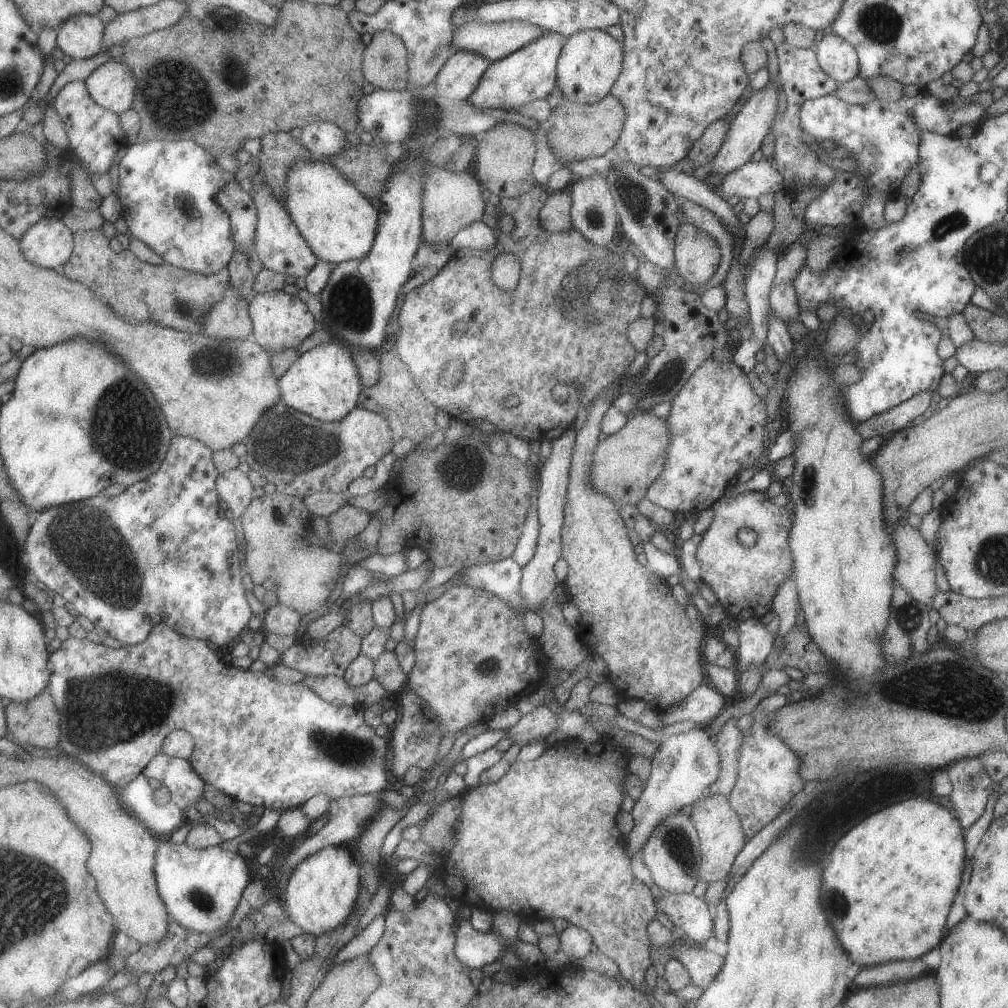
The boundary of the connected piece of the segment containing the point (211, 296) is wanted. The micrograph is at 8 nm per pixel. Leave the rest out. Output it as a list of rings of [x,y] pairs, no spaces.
[[[83,229],[73,235],[76,247],[72,259],[61,268],[63,274],[97,292],[121,320],[129,320],[131,324],[153,321],[183,332],[203,333],[207,315],[226,298],[231,284],[229,267],[204,275],[167,262],[153,265],[139,260],[129,249],[120,253],[111,251],[110,238],[101,229]]]

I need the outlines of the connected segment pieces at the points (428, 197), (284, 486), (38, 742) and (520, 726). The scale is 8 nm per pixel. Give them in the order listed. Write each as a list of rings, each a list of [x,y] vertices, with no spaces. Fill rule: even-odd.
[[[431,167],[429,170],[430,177],[426,180],[424,194],[424,244],[431,249],[437,244],[441,244],[444,240],[449,244],[452,238],[466,226],[474,222],[481,221],[486,211],[487,202],[483,200],[483,184],[477,175],[469,171],[461,171],[460,173],[450,171],[447,168],[440,169]]]
[[[281,402],[263,415],[248,436],[245,460],[282,493],[302,499],[311,493],[340,493],[393,450],[393,433],[387,418],[361,406],[343,420],[325,422]]]
[[[49,691],[36,699],[7,702],[10,738],[22,748],[29,746],[59,750],[61,713]]]
[[[543,704],[527,713],[518,723],[510,725],[505,737],[513,744],[521,744],[521,748],[531,741],[545,740],[547,736],[559,730],[559,720]]]

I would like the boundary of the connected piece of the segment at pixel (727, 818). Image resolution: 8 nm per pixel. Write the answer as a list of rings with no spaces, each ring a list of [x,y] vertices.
[[[716,794],[703,796],[692,805],[688,817],[691,819],[698,836],[700,850],[700,880],[713,882],[727,876],[733,859],[745,844],[745,835],[737,813],[730,807],[728,797]]]

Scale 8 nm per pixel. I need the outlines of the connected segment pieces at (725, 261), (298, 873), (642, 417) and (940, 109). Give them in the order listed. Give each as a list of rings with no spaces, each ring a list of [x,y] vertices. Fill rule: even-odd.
[[[684,194],[675,195],[678,208],[681,208],[681,219],[686,219],[693,223],[697,228],[712,236],[720,248],[720,263],[717,270],[710,276],[708,281],[696,287],[690,287],[689,283],[681,282],[681,290],[685,293],[695,293],[701,295],[707,289],[713,286],[721,285],[731,264],[731,250],[733,248],[733,238],[731,233],[721,224],[721,221],[710,210],[696,205],[690,201]]]
[[[329,845],[307,856],[292,872],[286,888],[286,907],[289,920],[297,924],[305,933],[321,936],[326,932],[335,931],[337,927],[348,923],[356,911],[361,892],[362,866],[355,862],[355,856],[345,845]]]
[[[635,411],[622,429],[606,436],[594,448],[590,483],[609,496],[615,505],[639,503],[649,485],[661,474],[669,441],[670,430],[666,427],[666,418],[653,415],[652,411]]]
[[[918,92],[909,98],[887,102],[873,99],[864,105],[852,105],[833,95],[806,98],[799,109],[801,130],[817,140],[833,140],[851,152],[858,168],[858,175],[866,180],[866,201],[862,204],[859,218],[865,229],[876,231],[886,225],[883,207],[887,198],[898,194],[899,184],[911,167],[918,163],[918,144],[921,131],[940,135],[954,134],[955,128],[973,122],[978,124],[984,116],[983,104],[968,103],[963,108],[948,111],[943,102],[928,92]]]

